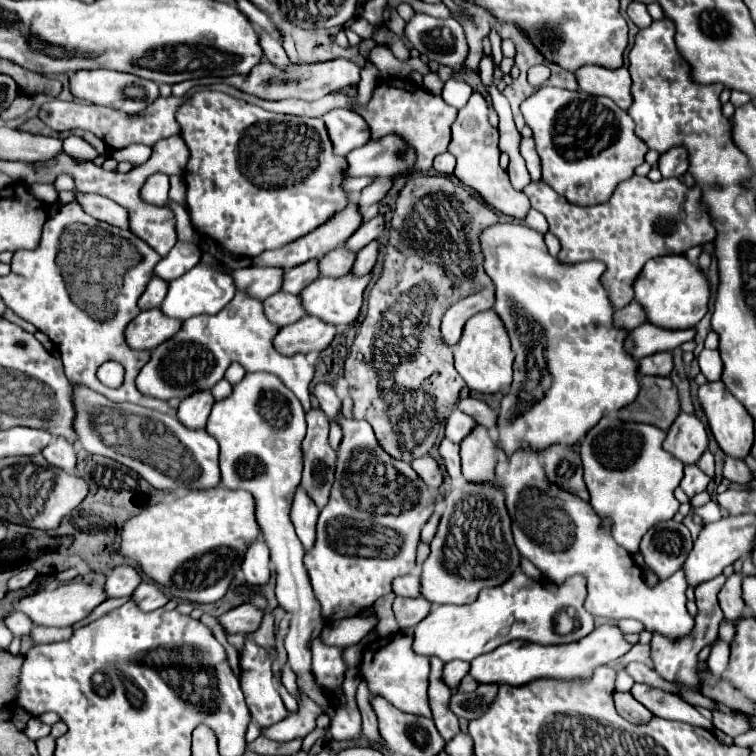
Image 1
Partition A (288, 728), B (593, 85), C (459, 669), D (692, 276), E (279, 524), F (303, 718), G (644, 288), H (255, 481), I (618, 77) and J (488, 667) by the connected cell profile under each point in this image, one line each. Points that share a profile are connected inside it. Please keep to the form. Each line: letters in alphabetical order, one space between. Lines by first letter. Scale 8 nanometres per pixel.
A F
B I
C
D G
E H
J

